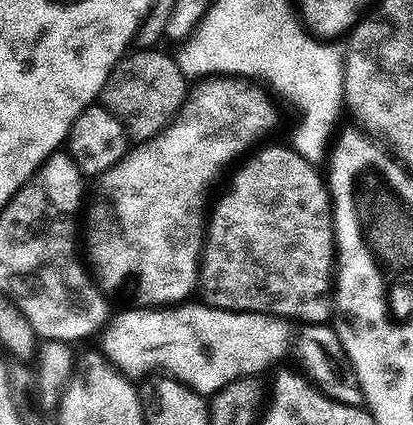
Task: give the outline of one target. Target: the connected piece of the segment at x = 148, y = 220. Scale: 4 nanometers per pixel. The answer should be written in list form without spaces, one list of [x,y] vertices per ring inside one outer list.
[[[207,78],[205,81],[199,82],[191,90],[185,105],[182,107],[182,114],[161,135],[158,135],[148,143],[135,146],[120,165],[112,168],[107,175],[101,176],[99,183],[102,184],[98,187],[98,196],[95,197],[94,204],[92,204],[93,199],[89,204],[88,214],[85,216],[85,219],[87,218],[86,223],[84,219],[84,251],[85,254],[86,251],[90,254],[90,259],[88,258],[89,270],[92,272],[98,286],[106,292],[107,296],[115,297],[114,295],[119,295],[120,298],[127,299],[130,302],[127,304],[133,305],[138,309],[161,309],[163,307],[179,306],[193,296],[190,295],[193,291],[195,294],[199,290],[202,255],[206,249],[206,234],[208,232],[208,208],[212,203],[210,190],[213,189],[214,183],[221,181],[222,174],[226,170],[229,172],[235,164],[245,160],[259,146],[257,143],[265,135],[273,133],[274,126],[278,123],[279,113],[280,107],[277,102],[273,102],[270,107],[230,107],[230,78]]]

